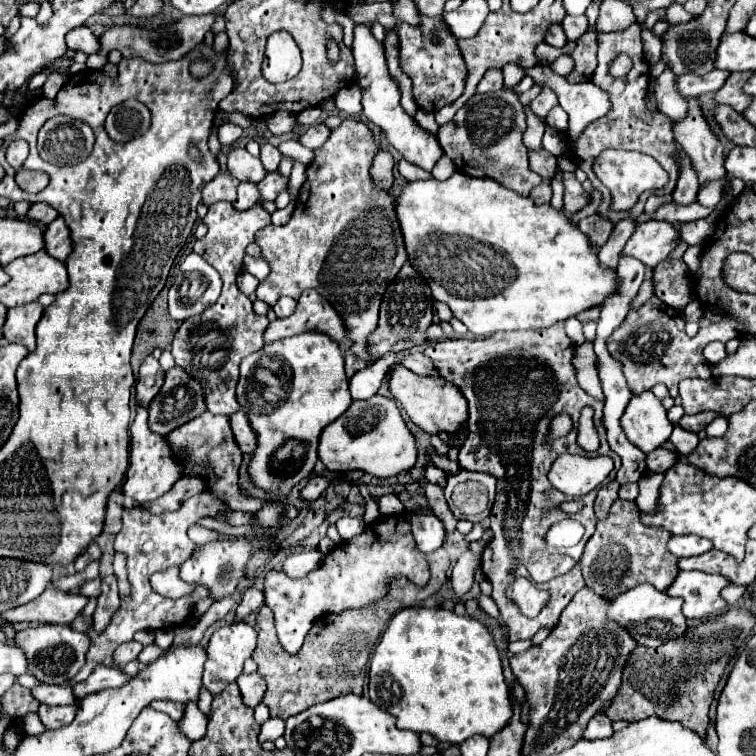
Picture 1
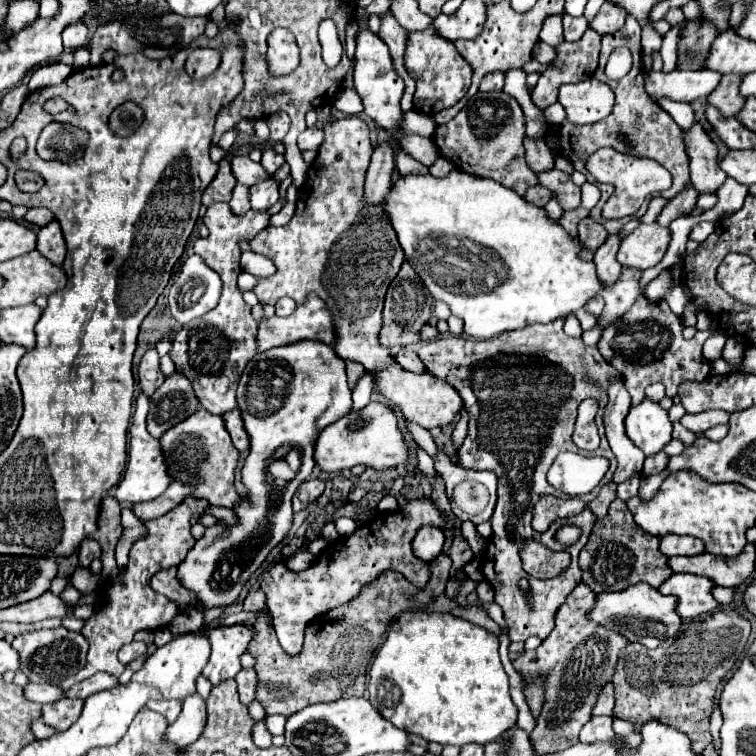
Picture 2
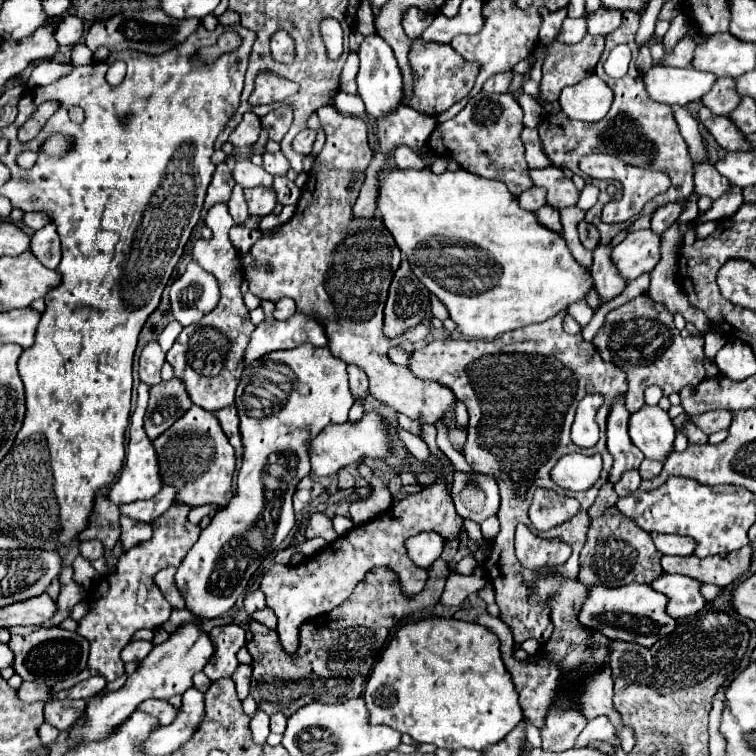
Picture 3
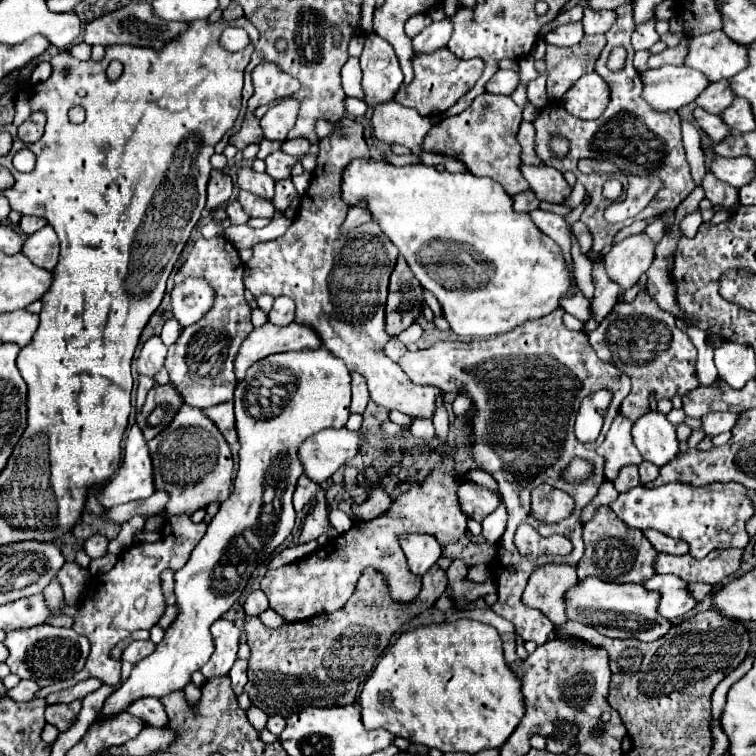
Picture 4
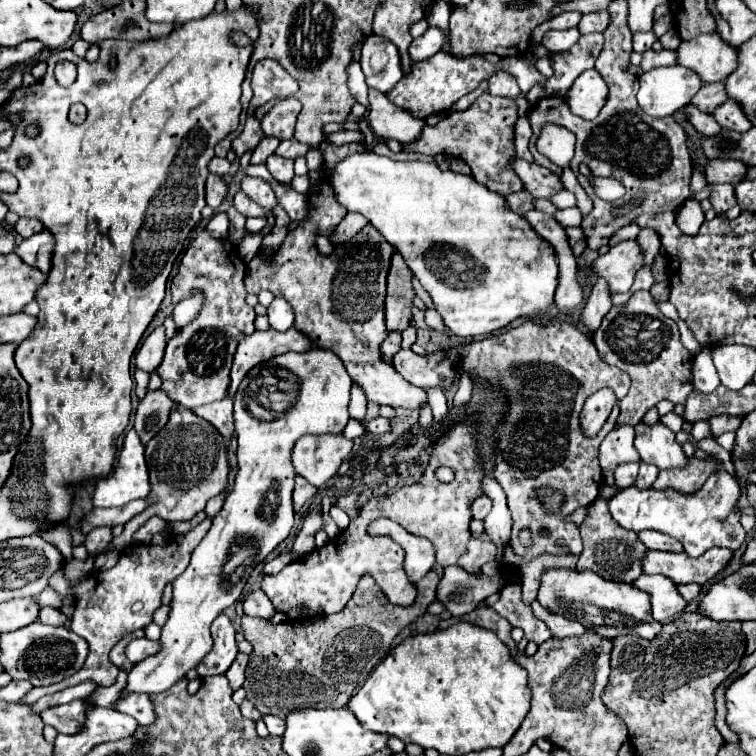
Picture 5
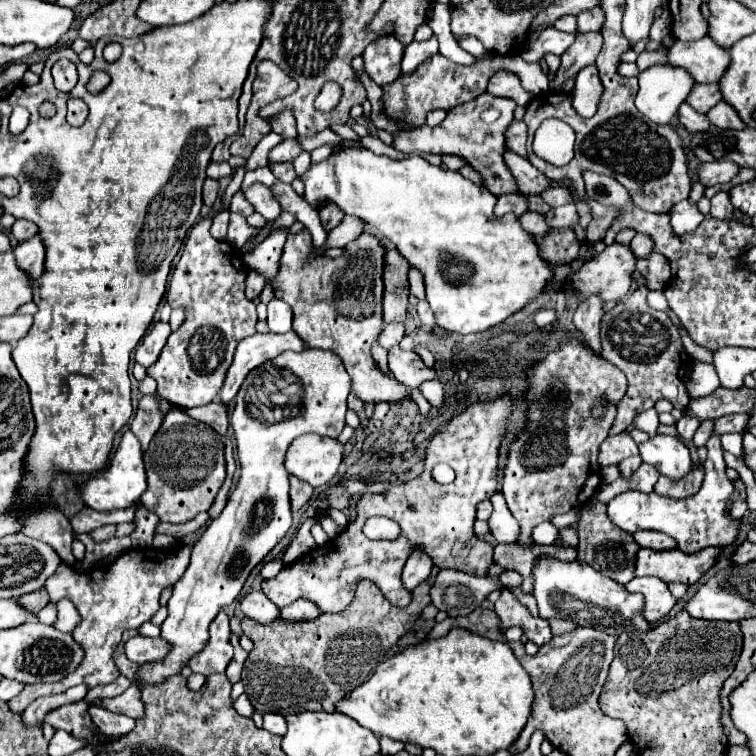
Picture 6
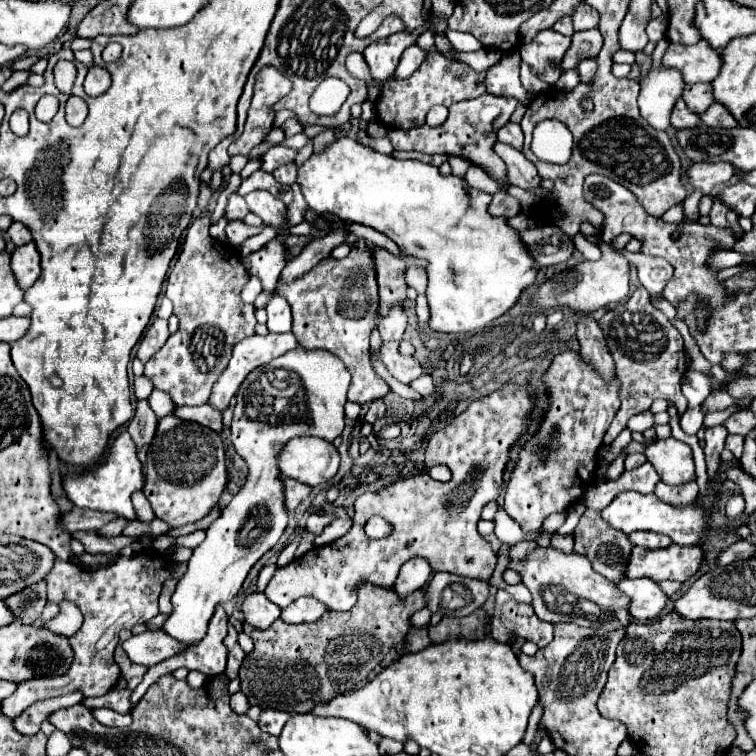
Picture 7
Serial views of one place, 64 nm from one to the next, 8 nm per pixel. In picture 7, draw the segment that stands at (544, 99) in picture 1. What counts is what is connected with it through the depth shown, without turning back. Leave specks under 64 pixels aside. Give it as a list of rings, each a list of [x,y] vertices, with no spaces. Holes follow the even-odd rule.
[[[598,28],[584,30],[584,32],[574,32],[572,44],[568,52],[562,58],[562,72],[574,70],[584,58],[596,58],[602,48],[602,34]]]

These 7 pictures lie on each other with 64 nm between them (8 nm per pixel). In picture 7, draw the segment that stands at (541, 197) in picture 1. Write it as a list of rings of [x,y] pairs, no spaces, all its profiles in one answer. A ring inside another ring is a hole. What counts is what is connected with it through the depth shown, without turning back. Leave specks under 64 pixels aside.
[[[496,192],[492,198],[492,204],[490,204],[490,212],[492,212],[492,216],[512,218],[512,216],[518,216],[522,212],[522,206],[508,192]]]

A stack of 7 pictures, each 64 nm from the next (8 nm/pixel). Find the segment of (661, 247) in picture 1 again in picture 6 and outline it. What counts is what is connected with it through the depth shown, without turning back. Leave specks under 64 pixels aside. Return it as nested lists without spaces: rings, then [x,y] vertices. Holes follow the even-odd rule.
[[[610,244],[606,250],[594,258],[590,258],[578,272],[570,274],[570,278],[564,282],[564,286],[574,288],[582,294],[582,300],[586,300],[590,294],[602,296],[602,300],[620,300],[628,294],[632,284],[632,272],[636,270],[636,254],[632,252],[630,244]]]

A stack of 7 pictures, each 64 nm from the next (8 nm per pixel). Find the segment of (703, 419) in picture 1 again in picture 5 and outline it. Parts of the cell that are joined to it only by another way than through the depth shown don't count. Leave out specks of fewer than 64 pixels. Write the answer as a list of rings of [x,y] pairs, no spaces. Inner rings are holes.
[[[720,414],[720,416],[712,416],[708,422],[710,422],[710,430],[716,436],[728,432],[728,430],[736,430],[740,426],[740,416],[728,416],[728,414]]]

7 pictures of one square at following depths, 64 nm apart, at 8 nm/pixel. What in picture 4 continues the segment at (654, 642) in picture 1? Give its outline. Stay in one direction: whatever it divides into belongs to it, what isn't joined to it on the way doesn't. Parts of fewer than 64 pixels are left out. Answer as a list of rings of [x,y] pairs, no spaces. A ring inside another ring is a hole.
[[[582,580],[576,588],[566,592],[570,620],[590,624],[600,634],[620,640],[638,638],[640,642],[654,642],[662,638],[672,628],[672,622],[660,616],[658,602],[660,594],[646,590],[642,584],[608,584],[602,580]]]

